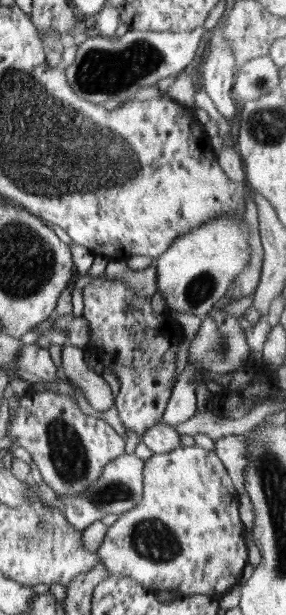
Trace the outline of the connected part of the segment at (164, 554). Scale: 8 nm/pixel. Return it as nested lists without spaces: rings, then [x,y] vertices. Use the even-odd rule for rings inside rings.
[[[180,445],[170,453],[153,454],[145,460],[143,498],[108,527],[106,537],[96,552],[107,571],[129,576],[154,594],[169,591],[175,596],[207,594],[219,599],[235,583],[241,583],[243,569],[248,564],[245,528],[239,518],[240,494],[224,466],[214,452],[198,446]]]

